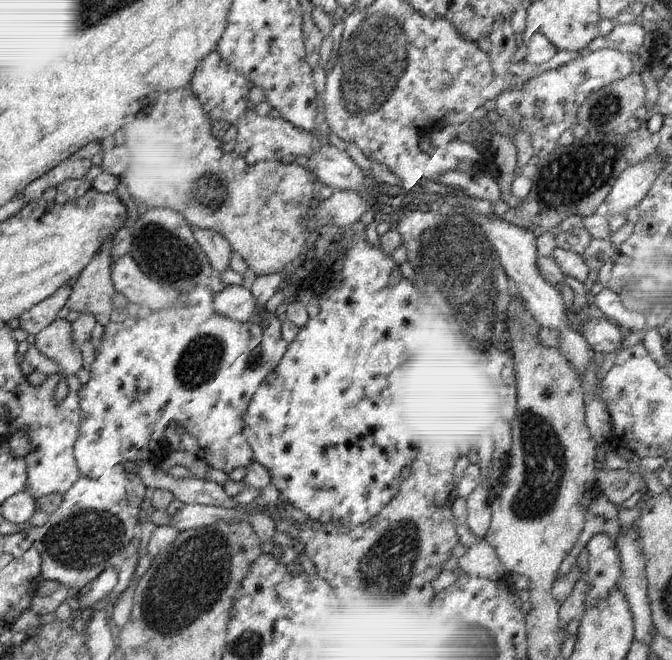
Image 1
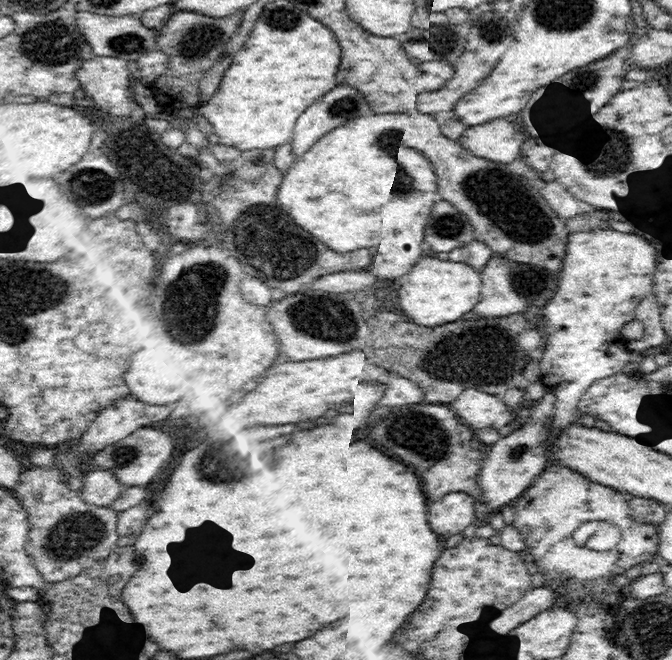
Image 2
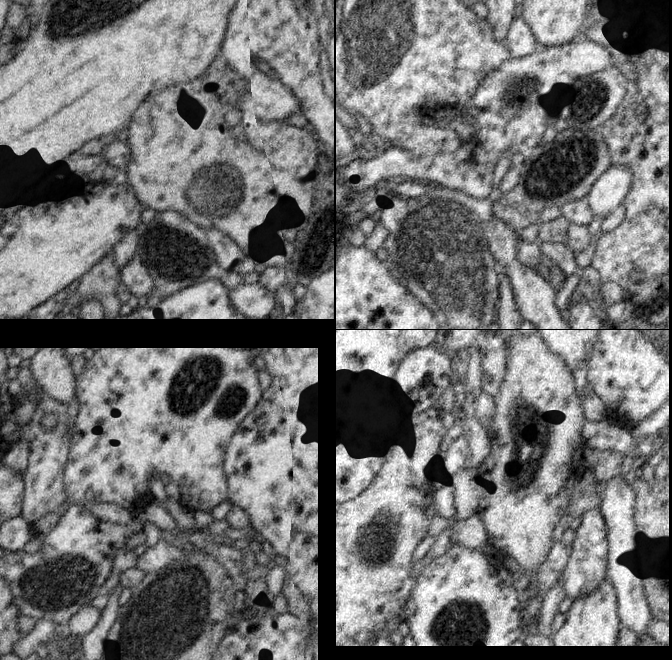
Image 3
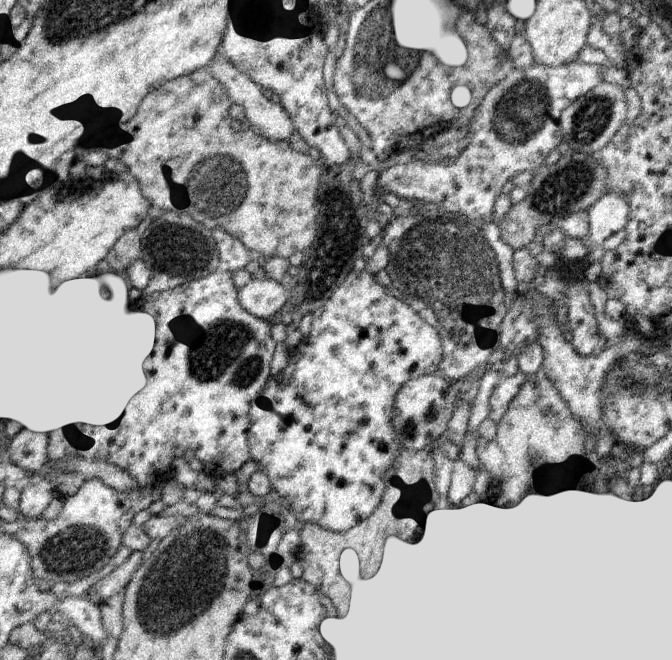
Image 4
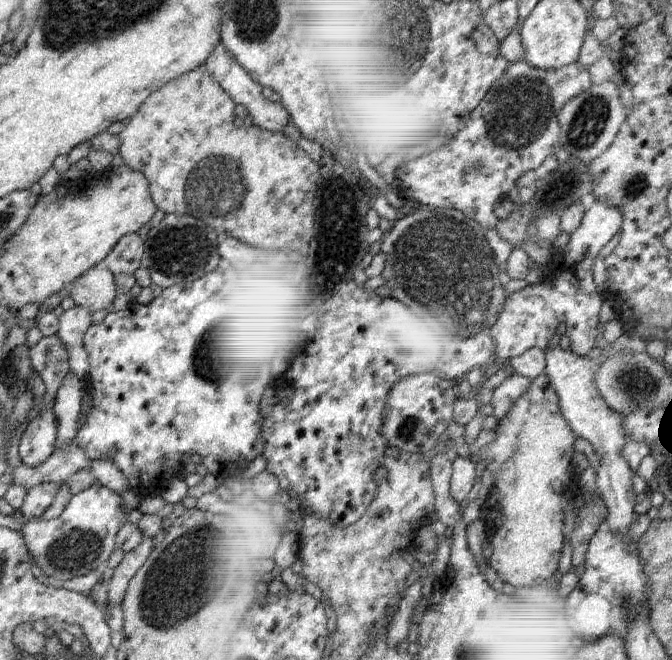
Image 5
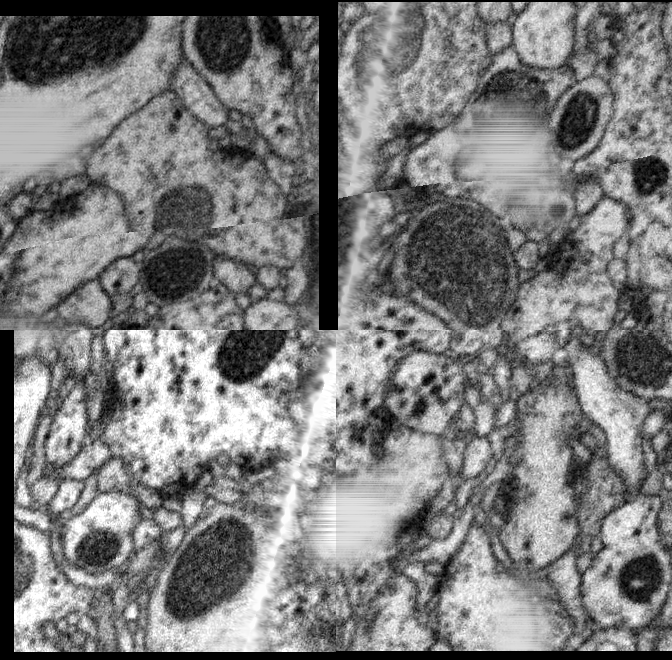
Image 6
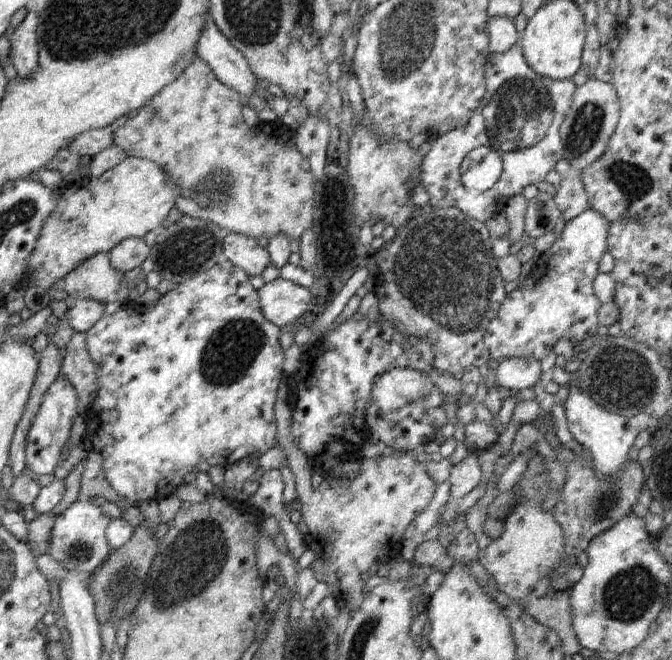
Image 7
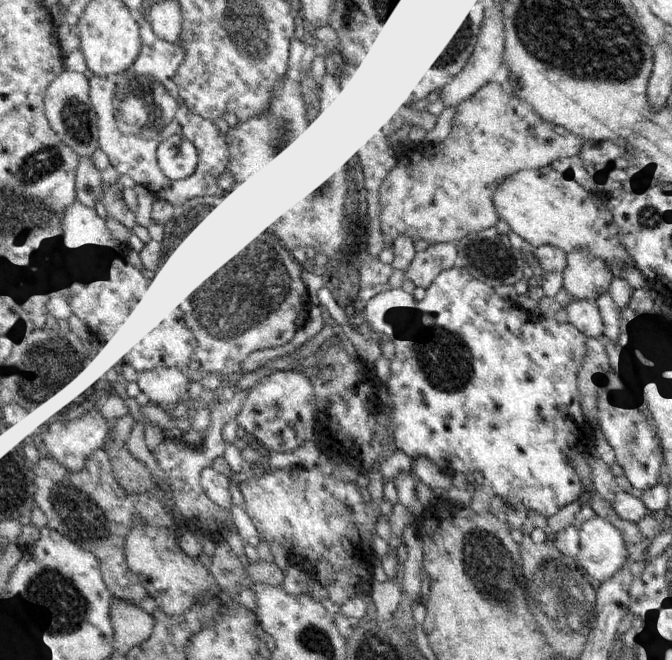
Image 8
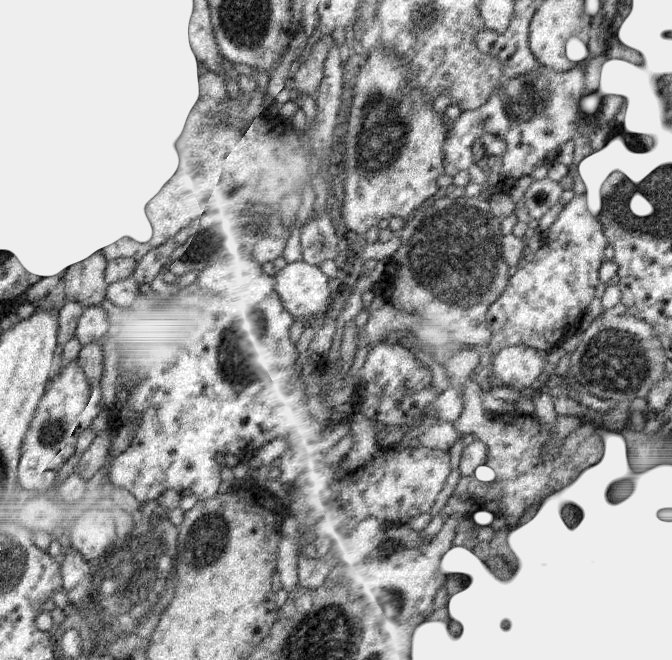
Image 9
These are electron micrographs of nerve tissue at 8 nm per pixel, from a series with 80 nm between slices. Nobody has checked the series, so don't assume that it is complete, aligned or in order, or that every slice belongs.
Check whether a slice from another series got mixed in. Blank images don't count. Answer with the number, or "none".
2

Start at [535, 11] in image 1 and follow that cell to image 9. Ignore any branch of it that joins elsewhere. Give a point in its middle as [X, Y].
[559, 36]

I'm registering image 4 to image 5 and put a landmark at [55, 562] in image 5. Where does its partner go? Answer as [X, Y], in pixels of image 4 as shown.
[55, 562]

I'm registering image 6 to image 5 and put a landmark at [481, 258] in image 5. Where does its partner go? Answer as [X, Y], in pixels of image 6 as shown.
[496, 248]

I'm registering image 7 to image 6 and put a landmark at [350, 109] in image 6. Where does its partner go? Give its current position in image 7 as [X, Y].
[360, 96]

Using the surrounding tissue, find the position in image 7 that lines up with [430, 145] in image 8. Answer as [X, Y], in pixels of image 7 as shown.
[260, 127]

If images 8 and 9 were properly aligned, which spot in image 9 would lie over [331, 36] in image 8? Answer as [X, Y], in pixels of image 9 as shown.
[326, 35]

